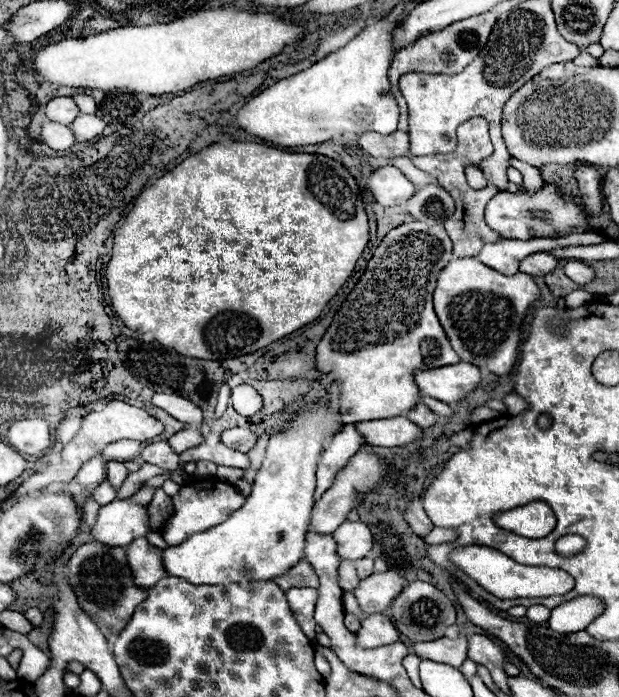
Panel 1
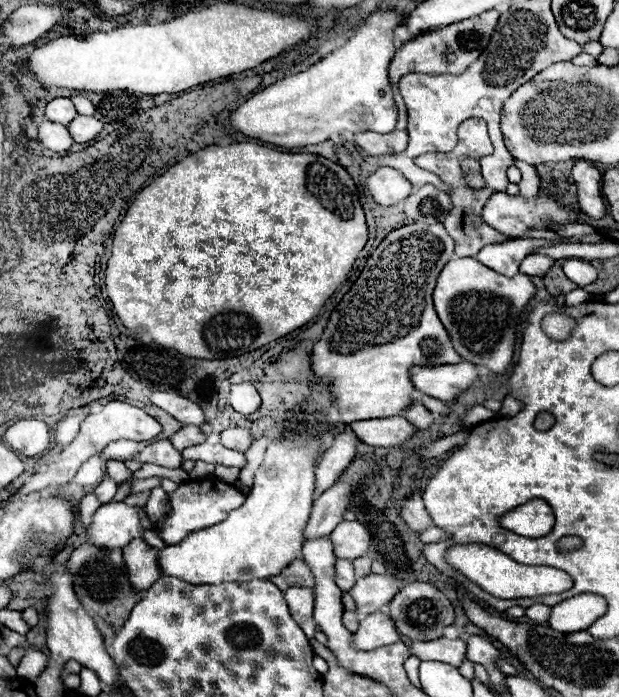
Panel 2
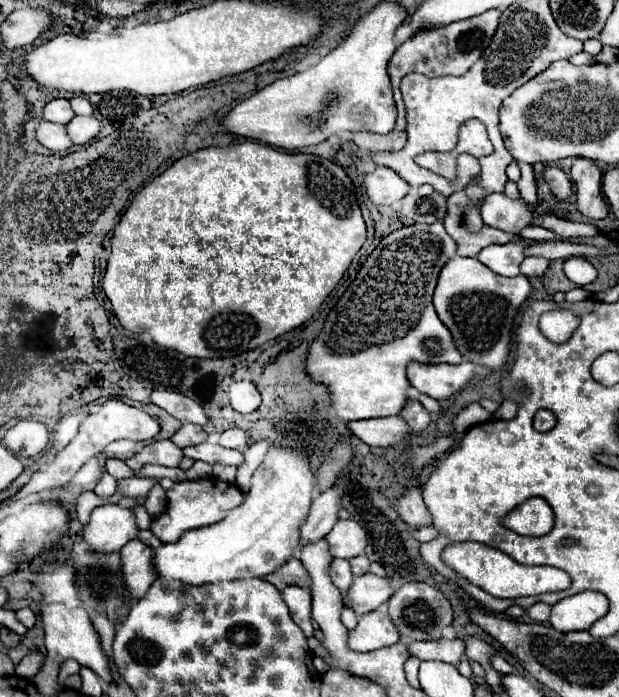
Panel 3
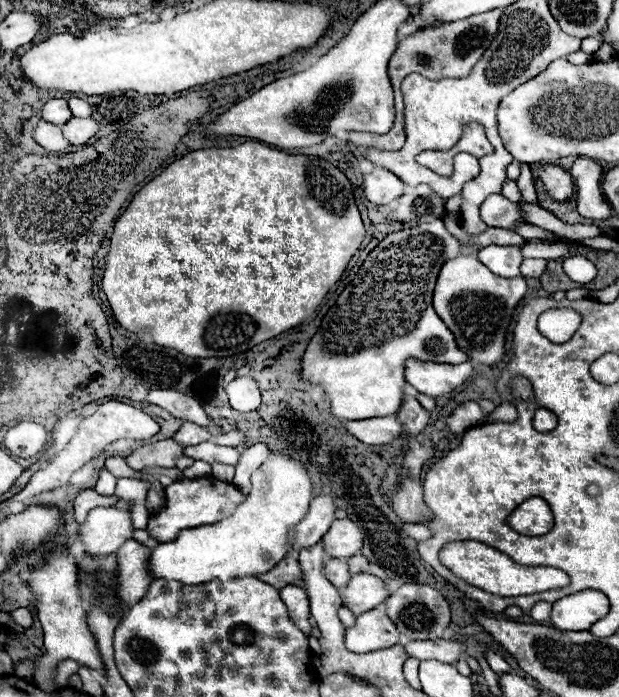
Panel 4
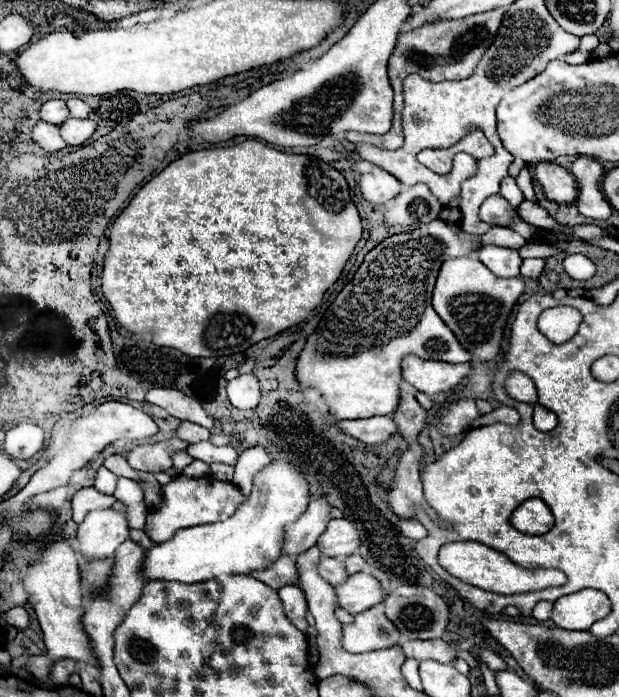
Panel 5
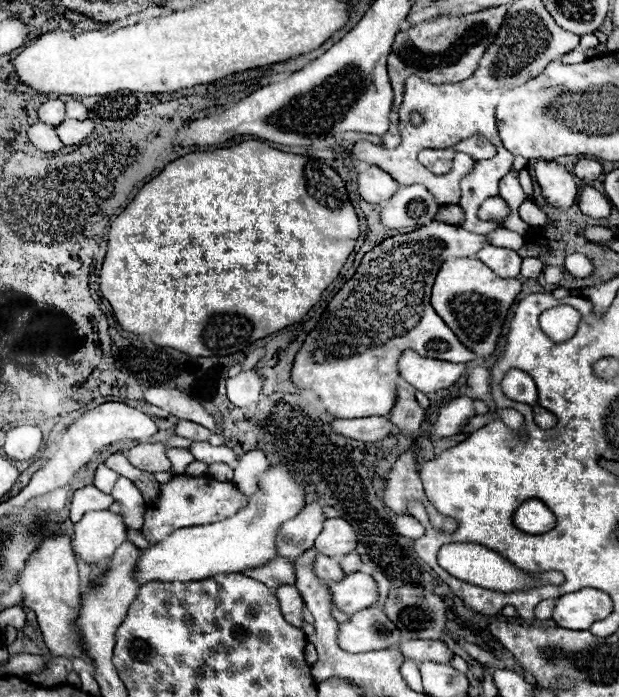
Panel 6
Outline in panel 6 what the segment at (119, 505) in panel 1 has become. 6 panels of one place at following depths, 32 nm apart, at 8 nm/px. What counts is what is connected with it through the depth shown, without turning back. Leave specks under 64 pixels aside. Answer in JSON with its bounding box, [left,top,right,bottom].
[72,510,126,564]

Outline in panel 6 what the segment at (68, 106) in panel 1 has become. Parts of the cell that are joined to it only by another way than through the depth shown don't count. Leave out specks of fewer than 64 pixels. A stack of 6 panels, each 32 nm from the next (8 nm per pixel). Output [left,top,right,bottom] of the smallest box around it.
[38,100,66,126]

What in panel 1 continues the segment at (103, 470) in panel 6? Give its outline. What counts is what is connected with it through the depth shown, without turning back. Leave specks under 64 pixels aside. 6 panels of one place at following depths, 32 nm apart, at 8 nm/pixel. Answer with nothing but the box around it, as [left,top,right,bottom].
[94,482,116,506]

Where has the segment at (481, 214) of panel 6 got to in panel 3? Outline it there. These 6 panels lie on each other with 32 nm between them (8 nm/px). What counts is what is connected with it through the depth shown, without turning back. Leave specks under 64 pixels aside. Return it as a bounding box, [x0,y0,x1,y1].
[480,192,562,234]

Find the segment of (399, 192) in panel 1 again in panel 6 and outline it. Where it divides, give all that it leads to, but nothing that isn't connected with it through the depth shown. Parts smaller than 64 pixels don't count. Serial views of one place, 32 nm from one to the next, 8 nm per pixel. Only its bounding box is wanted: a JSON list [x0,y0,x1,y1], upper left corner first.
[358,166,400,204]

